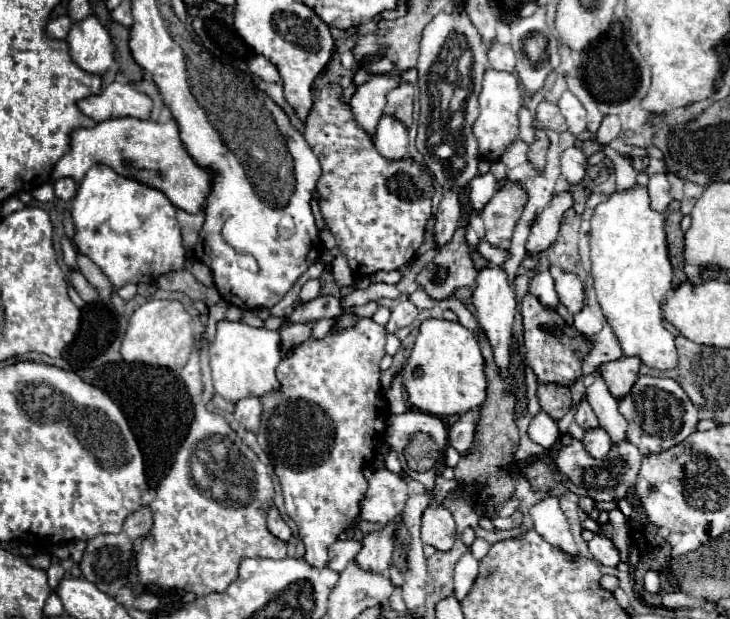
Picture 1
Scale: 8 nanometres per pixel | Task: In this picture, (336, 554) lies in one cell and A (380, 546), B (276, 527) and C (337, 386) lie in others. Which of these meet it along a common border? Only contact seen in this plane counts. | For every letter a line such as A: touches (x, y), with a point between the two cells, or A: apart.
A: touches (358, 551)
B: apart
C: touches (328, 549)

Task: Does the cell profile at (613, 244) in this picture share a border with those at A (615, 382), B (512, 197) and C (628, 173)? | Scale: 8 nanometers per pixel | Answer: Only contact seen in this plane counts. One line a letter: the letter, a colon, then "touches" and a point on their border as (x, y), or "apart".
A: touches (634, 356)
B: apart
C: touches (626, 189)

